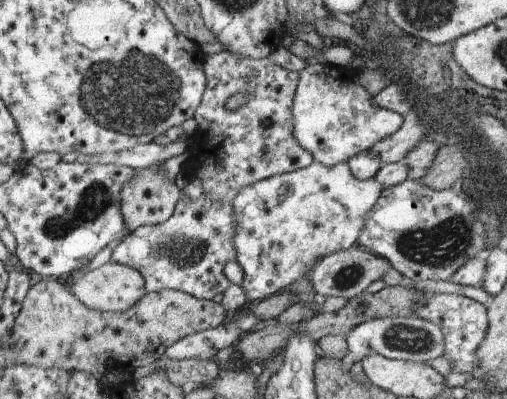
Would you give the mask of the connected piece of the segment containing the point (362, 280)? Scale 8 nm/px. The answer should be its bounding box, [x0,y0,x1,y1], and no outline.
[311,244,394,298]

